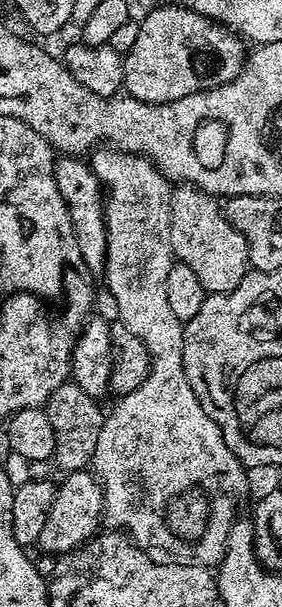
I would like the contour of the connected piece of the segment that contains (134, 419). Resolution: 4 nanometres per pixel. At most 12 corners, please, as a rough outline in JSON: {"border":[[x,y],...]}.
{"border":[[100,147],[105,288],[150,372],[103,418],[102,523],[222,562],[250,483],[184,373],[172,183]]}

